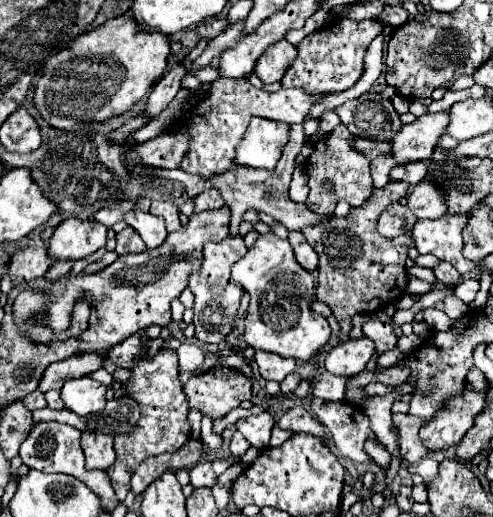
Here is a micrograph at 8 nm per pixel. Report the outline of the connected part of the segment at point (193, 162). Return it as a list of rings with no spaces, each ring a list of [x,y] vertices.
[[[217,79],[203,103],[189,109],[185,123],[179,123],[179,129],[187,131],[191,135],[191,147],[187,155],[181,161],[181,169],[187,173],[201,173],[205,177],[213,173],[225,173],[225,169],[235,167],[233,161],[237,141],[245,135],[249,119],[253,115],[273,119],[273,121],[285,121],[285,123],[303,123],[311,107],[319,101],[323,101],[327,95],[321,93],[321,97],[309,97],[309,93],[301,93],[301,89],[281,89],[277,93],[267,93],[263,89],[257,89],[251,85],[249,79]]]

